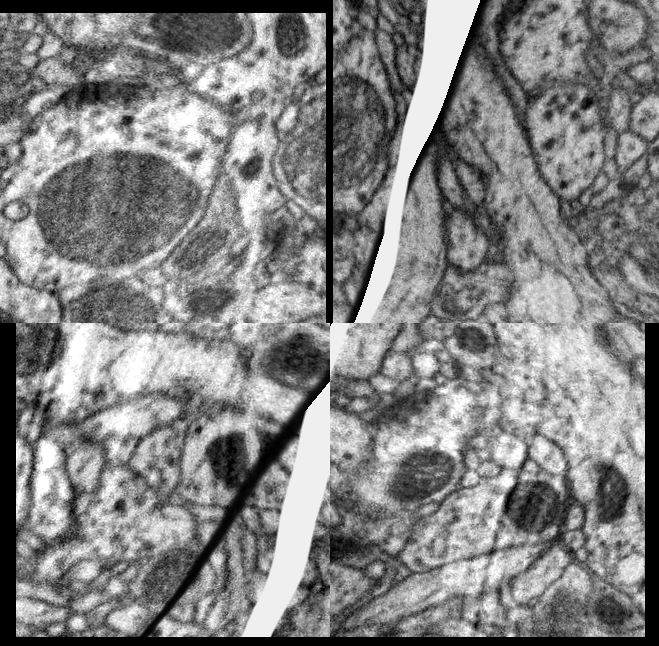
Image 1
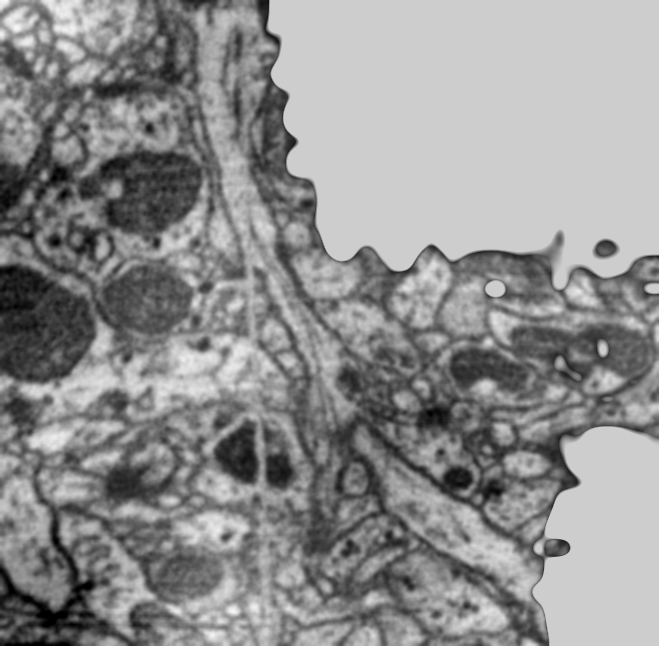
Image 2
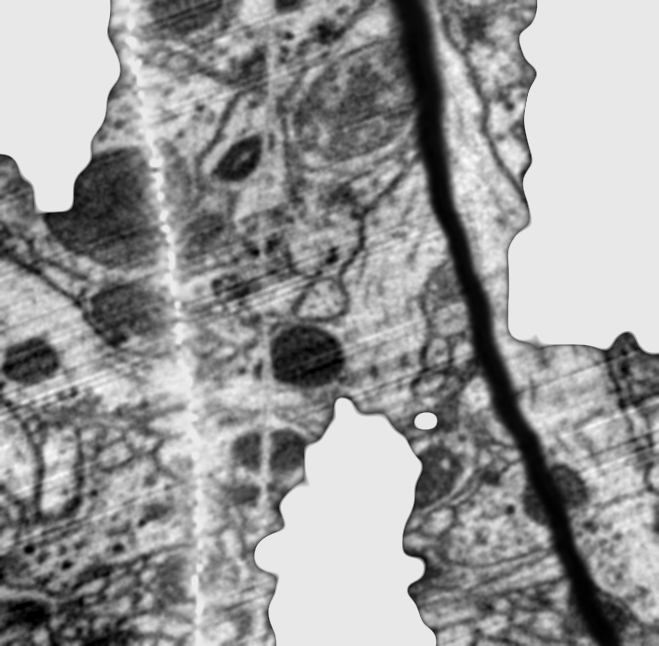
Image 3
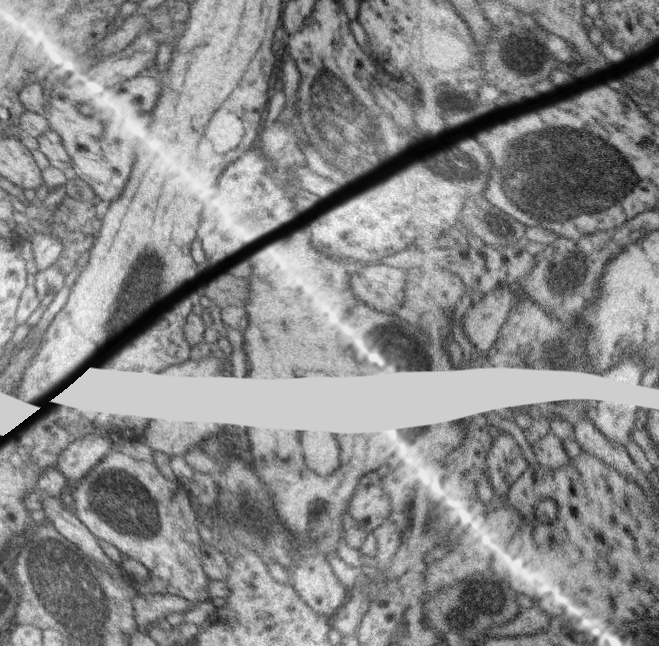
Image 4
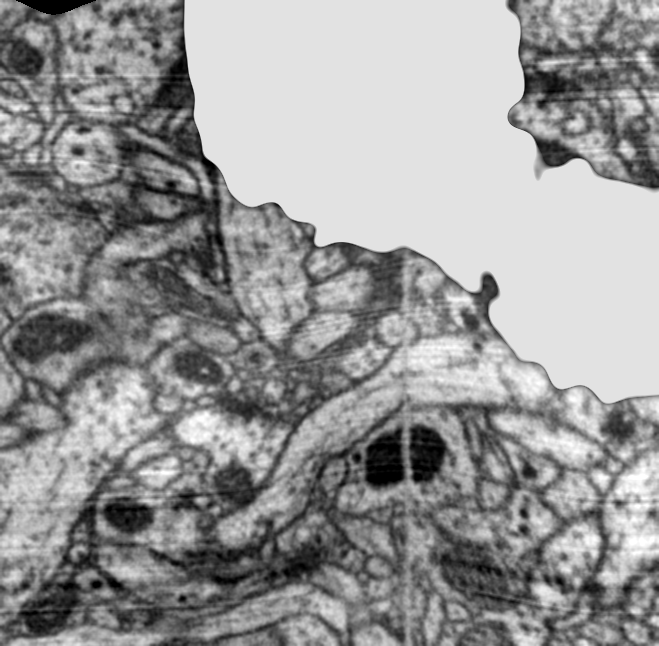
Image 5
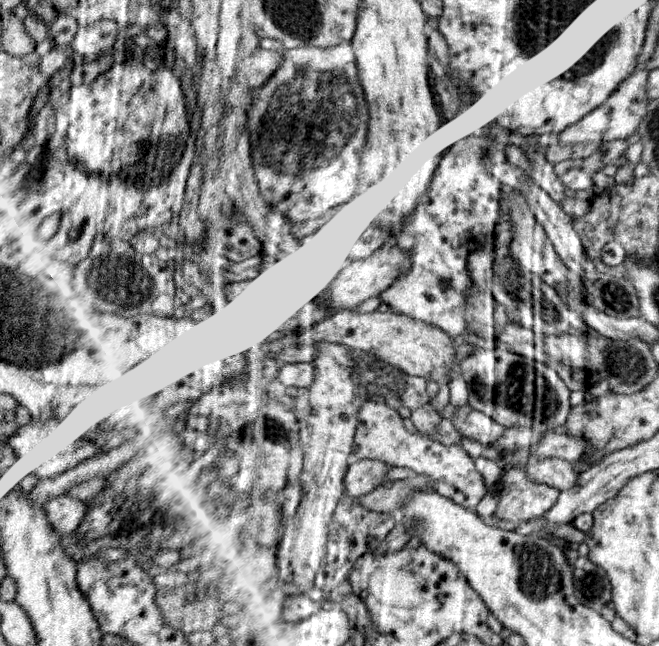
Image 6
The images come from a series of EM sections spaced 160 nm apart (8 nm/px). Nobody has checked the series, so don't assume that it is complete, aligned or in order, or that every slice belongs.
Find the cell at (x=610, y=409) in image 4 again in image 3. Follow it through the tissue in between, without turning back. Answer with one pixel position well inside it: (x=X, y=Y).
(x=60, y=454)

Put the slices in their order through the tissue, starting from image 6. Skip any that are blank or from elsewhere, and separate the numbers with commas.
6, 2, 5, 1, 3, 4

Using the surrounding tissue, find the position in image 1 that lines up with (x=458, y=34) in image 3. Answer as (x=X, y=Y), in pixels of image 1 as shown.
(x=501, y=22)

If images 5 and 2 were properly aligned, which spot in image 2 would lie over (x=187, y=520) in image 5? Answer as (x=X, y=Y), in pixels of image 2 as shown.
(x=489, y=509)

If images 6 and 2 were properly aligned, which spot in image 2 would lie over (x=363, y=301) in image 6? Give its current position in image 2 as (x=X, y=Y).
(x=349, y=287)

